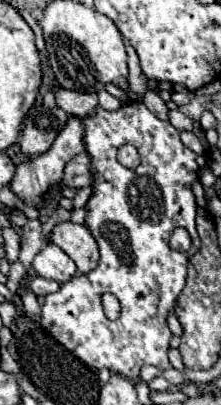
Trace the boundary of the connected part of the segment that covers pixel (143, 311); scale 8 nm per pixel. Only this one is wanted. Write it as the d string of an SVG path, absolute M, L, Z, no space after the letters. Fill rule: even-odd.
M142 101L124 103L116 111L104 111L98 107L84 123L84 149L90 157L90 173L92 173L92 195L84 205L86 219L84 227L90 229L92 237L100 247L100 263L88 275L74 277L68 283L62 283L56 293L46 297L42 307L42 327L68 351L80 357L88 367L106 367L116 371L128 379L138 379L138 369L142 365L154 365L158 369L168 369L170 361L166 351L170 347L170 329L166 325L168 313L172 313L176 305L176 297L184 289L186 283L186 265L188 259L198 251L200 239L196 233L196 197L190 191L192 181L198 177L196 155L182 145L180 133L168 123L160 121L154 113L146 109ZM122 145L134 145L140 153L140 165L136 169L128 169L118 163L116 151ZM176 227L184 227L190 233L192 247L186 253L176 253L168 247L170 235ZM110 291L118 297L122 311L116 321L106 319L100 303L100 295Z

